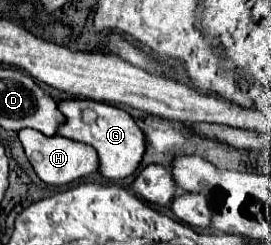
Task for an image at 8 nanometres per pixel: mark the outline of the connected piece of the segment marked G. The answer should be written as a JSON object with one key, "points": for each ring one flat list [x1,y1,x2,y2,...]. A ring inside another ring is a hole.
{"points":[[68,98,58,102,58,110,64,114,64,122,58,126,58,134,76,142,84,142,92,146,98,154,98,172,110,180,126,178,136,172,142,154,144,154,144,134,136,126,136,122,130,118,128,112,110,106,106,102,94,102,94,100,80,100,80,98],[82,108,92,108,98,118,94,124,84,124,80,118]]}

